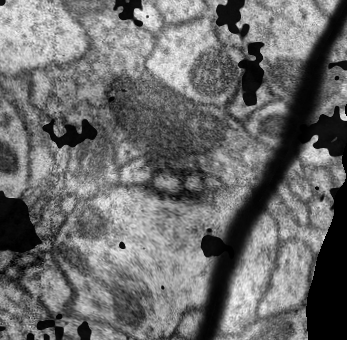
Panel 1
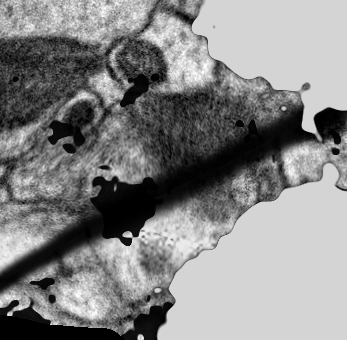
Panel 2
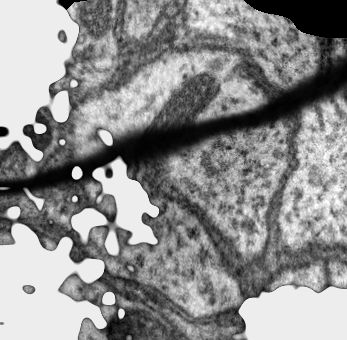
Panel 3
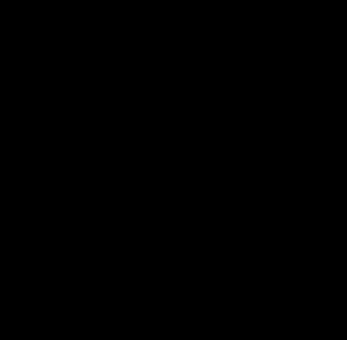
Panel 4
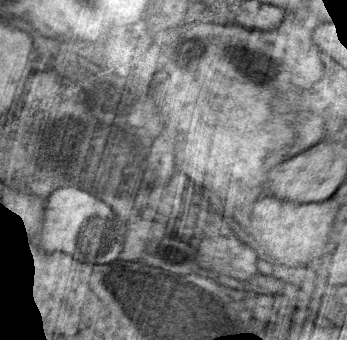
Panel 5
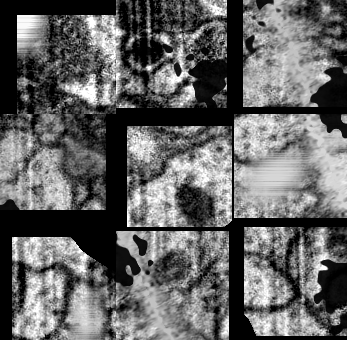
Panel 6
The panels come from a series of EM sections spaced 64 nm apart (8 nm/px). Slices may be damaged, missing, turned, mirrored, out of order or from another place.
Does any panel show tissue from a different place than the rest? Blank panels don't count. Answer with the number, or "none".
3

